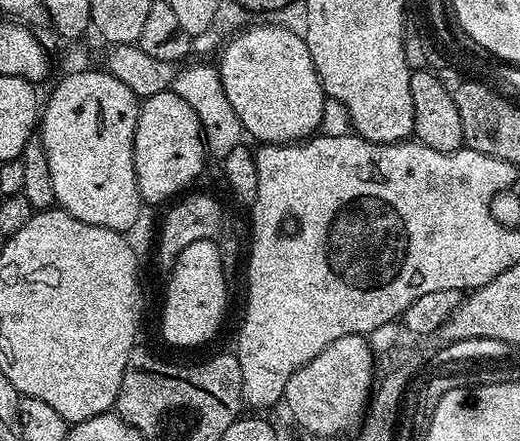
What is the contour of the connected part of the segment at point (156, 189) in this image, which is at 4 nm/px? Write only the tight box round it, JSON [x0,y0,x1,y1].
[133,89,207,204]

